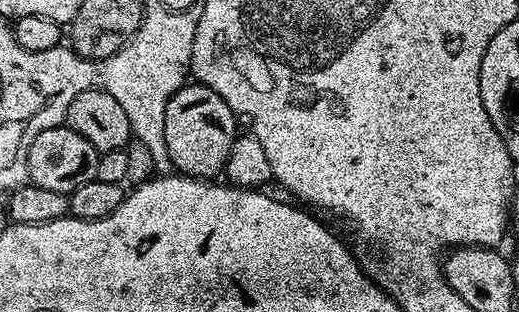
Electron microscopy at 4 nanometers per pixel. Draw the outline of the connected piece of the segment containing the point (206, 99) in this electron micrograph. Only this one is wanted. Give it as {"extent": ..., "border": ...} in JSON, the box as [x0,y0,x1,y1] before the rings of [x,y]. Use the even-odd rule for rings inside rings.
{"extent":[166,80,238,180],"border":[[[192,80],[166,104],[166,148],[173,167],[188,178],[212,180],[223,171],[230,148],[238,137],[238,123],[230,104],[214,88]]]}

